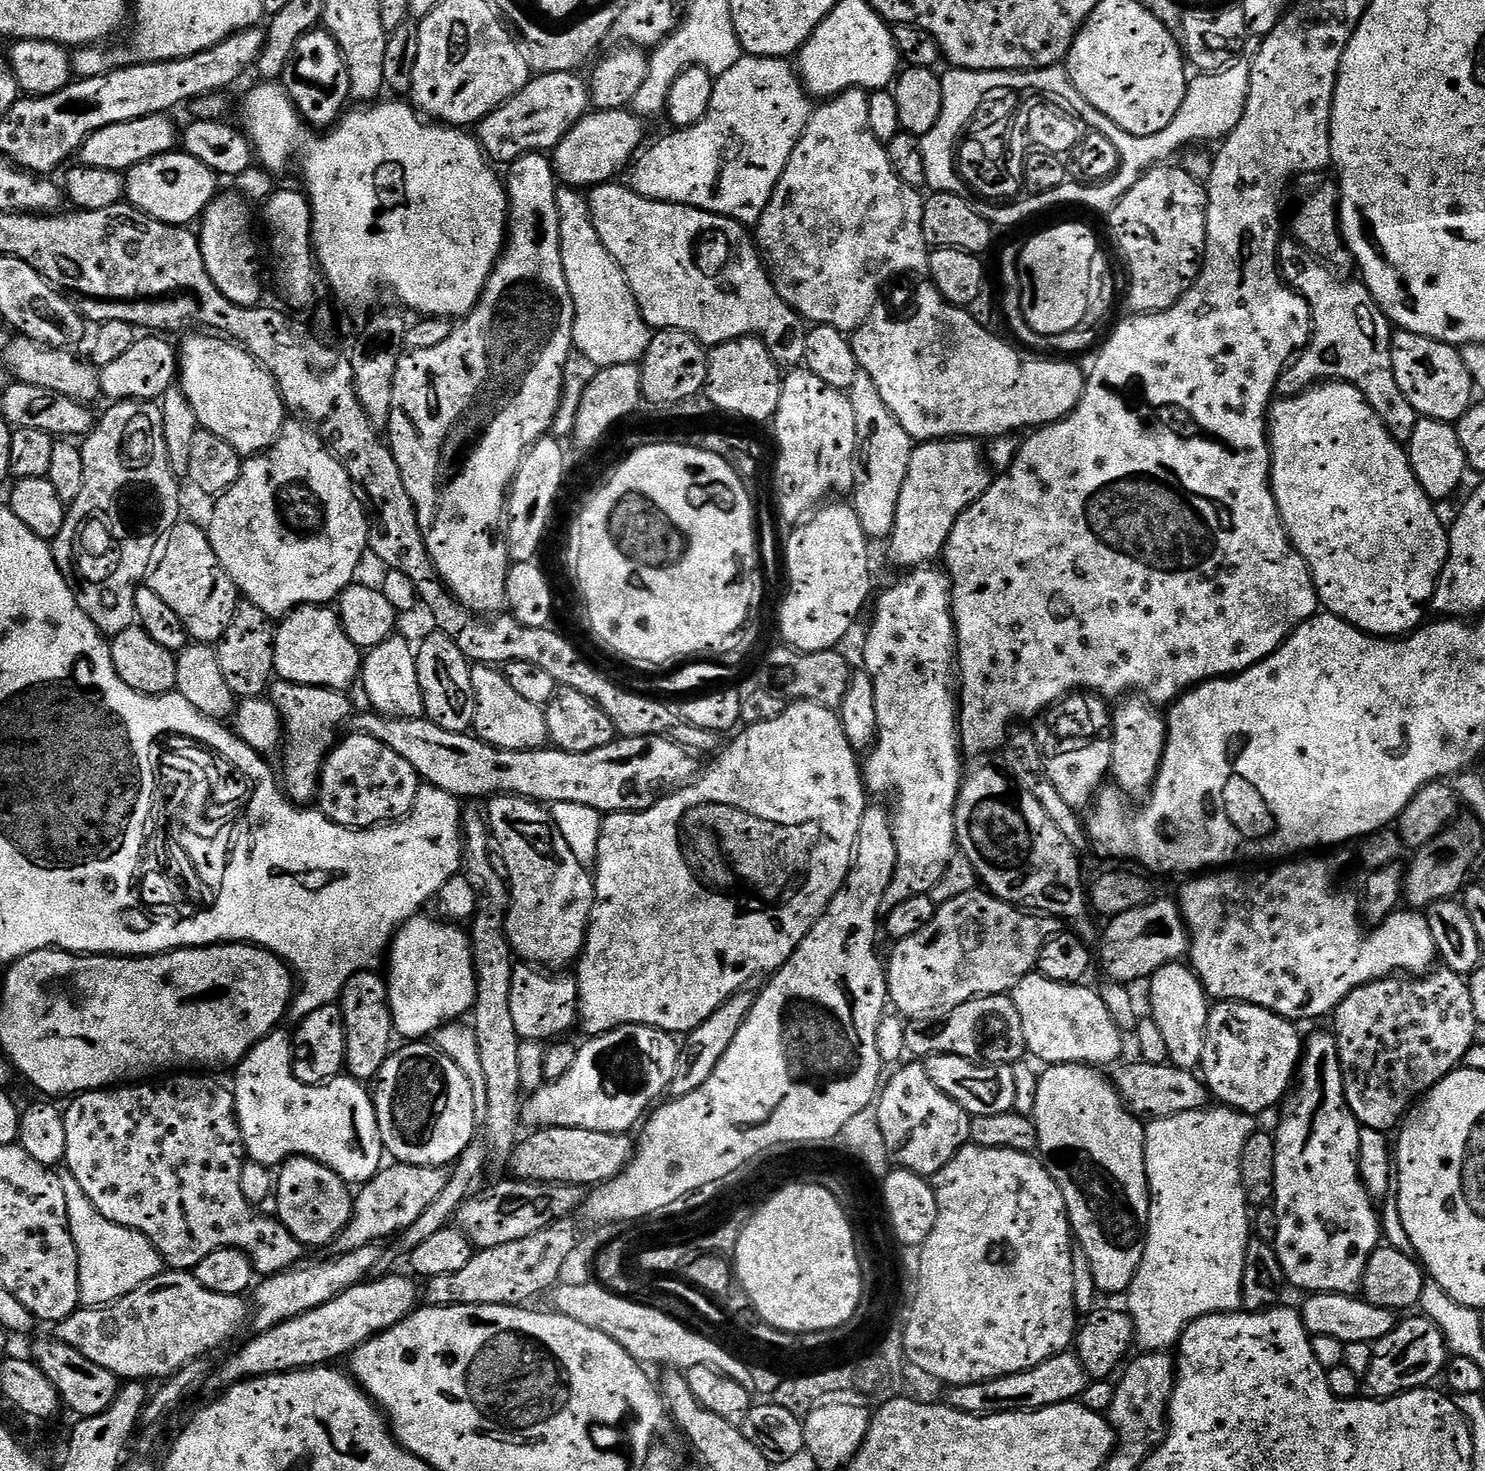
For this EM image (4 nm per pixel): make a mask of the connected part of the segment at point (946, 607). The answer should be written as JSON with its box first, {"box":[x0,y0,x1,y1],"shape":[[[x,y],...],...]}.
{"box":[862,566,962,914],"shape":[[[921,566],[913,568],[901,580],[896,580],[880,597],[877,595],[876,613],[872,616],[872,625],[868,628],[868,637],[864,640],[864,664],[863,671],[874,682],[874,698],[876,699],[876,709],[878,710],[878,732],[876,733],[876,743],[872,745],[862,764],[862,775],[867,791],[889,792],[896,796],[896,801],[890,804],[890,815],[892,818],[892,837],[896,840],[896,873],[892,875],[890,886],[884,895],[884,901],[880,907],[881,913],[887,914],[894,910],[894,906],[906,902],[906,898],[915,896],[927,896],[932,888],[942,878],[950,858],[957,851],[955,834],[955,806],[959,798],[960,785],[962,781],[962,770],[960,772],[960,756],[962,749],[960,746],[960,733],[958,731],[958,692],[954,687],[954,665],[957,663],[956,655],[956,627],[952,621],[952,582],[948,578],[947,571],[936,566]]]}

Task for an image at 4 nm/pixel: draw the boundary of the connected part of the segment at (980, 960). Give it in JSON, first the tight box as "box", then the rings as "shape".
{"box":[886,890,1061,1018],"shape":[[[987,890],[958,894],[958,898],[937,907],[930,926],[922,926],[918,934],[910,934],[910,938],[895,941],[891,945],[892,957],[886,960],[891,1007],[896,1007],[893,1009],[904,1018],[930,1016],[945,1008],[962,1006],[962,1002],[970,1002],[976,996],[1003,996],[1011,993],[1015,984],[1036,968],[1036,960],[1048,937],[1056,935],[1061,928],[1061,921],[1056,917],[1029,914]]]}

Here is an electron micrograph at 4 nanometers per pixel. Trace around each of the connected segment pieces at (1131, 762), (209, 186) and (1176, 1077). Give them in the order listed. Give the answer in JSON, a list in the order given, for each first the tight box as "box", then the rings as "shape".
[{"box":[1110,694,1168,797],"shape":[[[1129,694],[1117,704],[1120,705],[1117,706],[1116,712],[1114,708],[1110,716],[1110,739],[1113,746],[1110,780],[1125,797],[1143,797],[1155,784],[1156,775],[1160,772],[1164,747],[1168,744],[1168,726],[1161,709],[1146,696]]]},{"box":[124,150,218,226],"shape":[[[173,150],[150,158],[141,164],[136,164],[129,169],[124,176],[124,194],[127,203],[139,212],[145,212],[150,218],[163,224],[188,226],[191,225],[191,220],[192,223],[199,221],[200,217],[204,215],[204,211],[208,209],[208,203],[217,196],[216,183],[218,183],[218,177],[210,170],[210,166],[198,162],[198,158],[194,158],[189,152]]]},{"box":[1114,1062,1209,1121],"shape":[[[1170,1062],[1167,1064],[1135,1063],[1128,1064],[1125,1068],[1117,1067],[1116,1076],[1114,1075],[1116,1093],[1124,1100],[1124,1106],[1128,1111],[1136,1113],[1141,1118],[1154,1121],[1209,1107],[1208,1085],[1195,1071],[1176,1068]]]}]

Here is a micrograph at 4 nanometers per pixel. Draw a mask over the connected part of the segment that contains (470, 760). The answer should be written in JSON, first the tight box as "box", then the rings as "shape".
{"box":[351,710,698,814],"shape":[[[364,710],[361,716],[356,714],[351,717],[351,724],[353,733],[374,738],[390,746],[390,750],[394,750],[398,758],[406,758],[406,762],[414,766],[414,770],[425,785],[446,790],[457,798],[465,798],[464,796],[491,798],[501,794],[515,794],[525,796],[528,800],[535,800],[544,806],[558,802],[574,802],[590,806],[601,814],[645,812],[668,793],[683,788],[698,772],[698,767],[696,768],[695,762],[691,760],[693,757],[681,744],[675,744],[666,736],[626,736],[617,738],[598,750],[582,754],[563,752],[562,749],[551,746],[535,748],[532,752],[515,752],[490,746],[485,740],[477,740],[472,734],[447,732],[442,730],[442,726],[427,718],[390,720],[387,716],[379,716],[376,712]]]}

